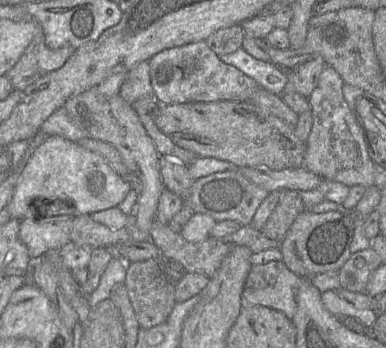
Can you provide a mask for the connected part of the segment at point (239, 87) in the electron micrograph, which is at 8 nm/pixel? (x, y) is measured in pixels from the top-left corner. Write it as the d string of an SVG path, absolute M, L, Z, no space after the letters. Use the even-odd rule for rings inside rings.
M204 41L165 49L148 60L153 96L160 105L189 102L249 101L261 87L237 68L223 63Z

